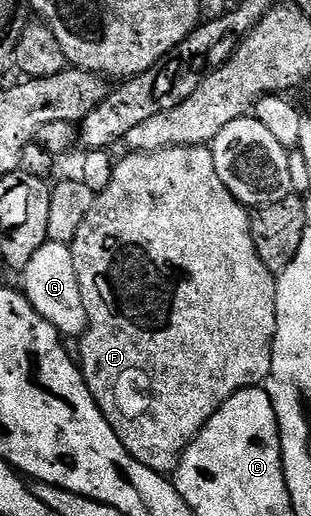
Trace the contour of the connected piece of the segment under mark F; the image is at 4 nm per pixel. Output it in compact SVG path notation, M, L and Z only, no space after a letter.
M170 146L152 154L127 152L124 155L123 159L118 159L115 162L115 171L109 180L109 188L105 188L95 196L95 207L87 213L81 228L77 228L77 236L69 244L71 255L73 256L73 264L77 268L77 280L81 284L81 300L85 300L85 312L87 313L87 331L78 339L79 354L77 353L77 361L82 369L83 379L93 396L93 400L97 400L97 404L101 408L105 420L109 420L113 432L117 432L117 440L121 440L121 444L125 444L127 451L138 462L145 464L145 468L153 468L153 472L171 476L174 475L175 469L179 467L181 456L186 452L189 443L199 435L201 428L214 416L217 408L221 408L221 404L225 404L225 400L229 400L229 396L233 396L237 391L244 390L250 386L266 383L271 371L271 349L273 348L273 336L277 328L277 288L275 287L277 278L276 275L269 272L269 268L265 266L261 256L257 254L257 248L253 244L253 236L251 235L251 214L248 207L239 203L229 192L229 188L225 188L225 184L221 184L221 176L217 176L217 168L213 164L213 156L207 146Z

